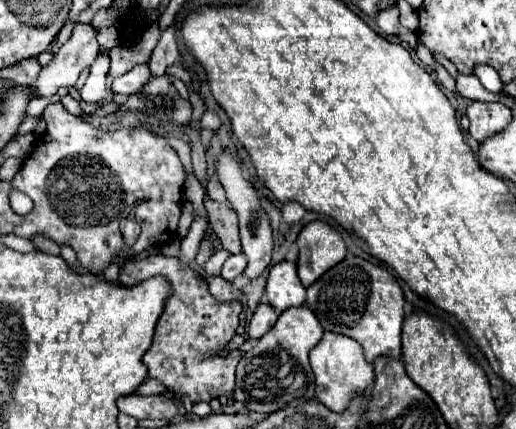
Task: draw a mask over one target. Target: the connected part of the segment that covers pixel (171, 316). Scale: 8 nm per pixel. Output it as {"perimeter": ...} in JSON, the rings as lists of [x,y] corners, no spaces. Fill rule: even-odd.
{"perimeter":[[[163,254],[123,262],[117,282],[131,288],[159,274],[171,282],[173,294],[167,298],[163,314],[155,326],[153,344],[143,356],[143,364],[149,368],[149,378],[163,382],[167,390],[175,392],[177,398],[187,394],[191,402],[209,402],[223,394],[231,398],[231,390],[235,388],[235,366],[241,360],[241,352],[233,350],[227,356],[211,356],[211,352],[221,352],[235,336],[241,304],[227,304],[211,298],[205,280],[195,270],[181,264],[177,258],[167,258]]]}

